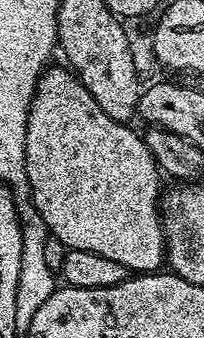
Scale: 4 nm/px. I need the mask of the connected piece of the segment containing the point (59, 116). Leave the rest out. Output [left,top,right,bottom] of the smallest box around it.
[24,66,166,274]

